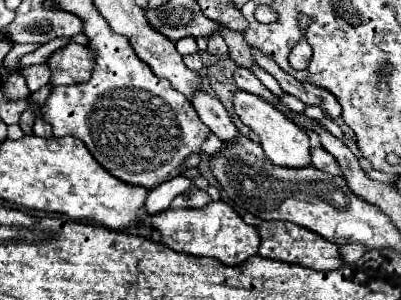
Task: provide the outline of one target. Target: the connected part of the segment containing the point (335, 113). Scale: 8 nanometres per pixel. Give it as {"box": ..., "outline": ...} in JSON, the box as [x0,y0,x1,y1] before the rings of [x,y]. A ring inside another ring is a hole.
{"box":[251,47,341,119],"outline":[[[251,47],[251,53],[253,53],[255,63],[257,63],[261,69],[265,69],[267,73],[271,73],[271,75],[275,77],[275,81],[279,83],[279,87],[281,87],[285,93],[301,99],[305,105],[319,105],[321,109],[325,109],[325,115],[327,115],[329,119],[337,119],[337,117],[341,115],[341,105],[339,105],[339,101],[337,101],[327,89],[321,89],[321,87],[315,87],[315,85],[311,85],[311,83],[303,83],[303,81],[293,79],[293,77],[291,77],[289,73],[285,73],[271,57],[267,57],[267,55],[265,55],[263,51],[259,51],[257,47]]]}

